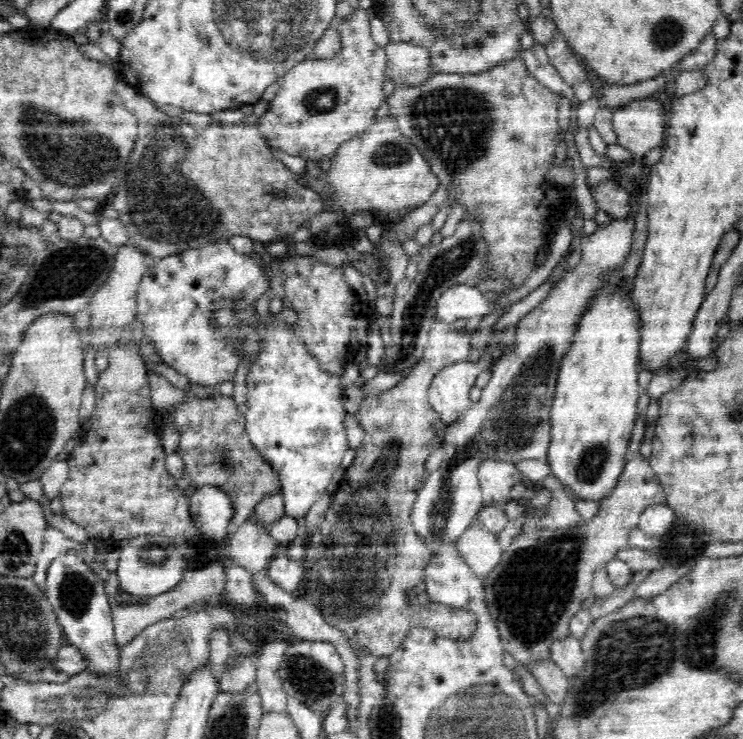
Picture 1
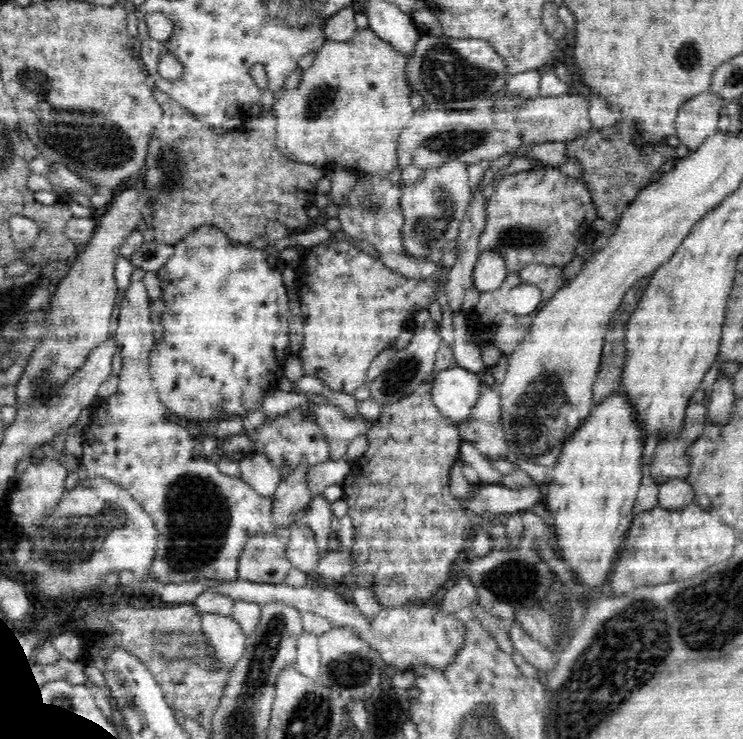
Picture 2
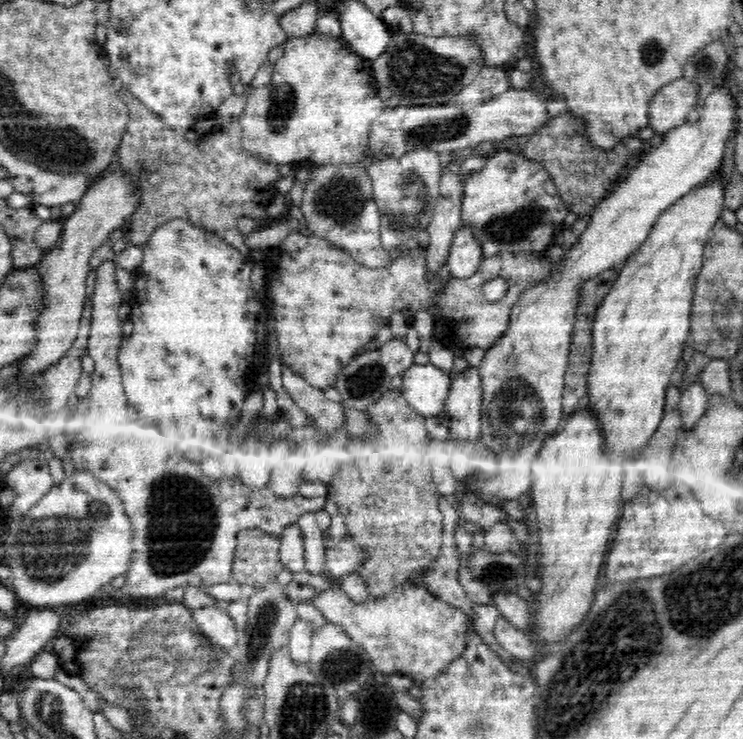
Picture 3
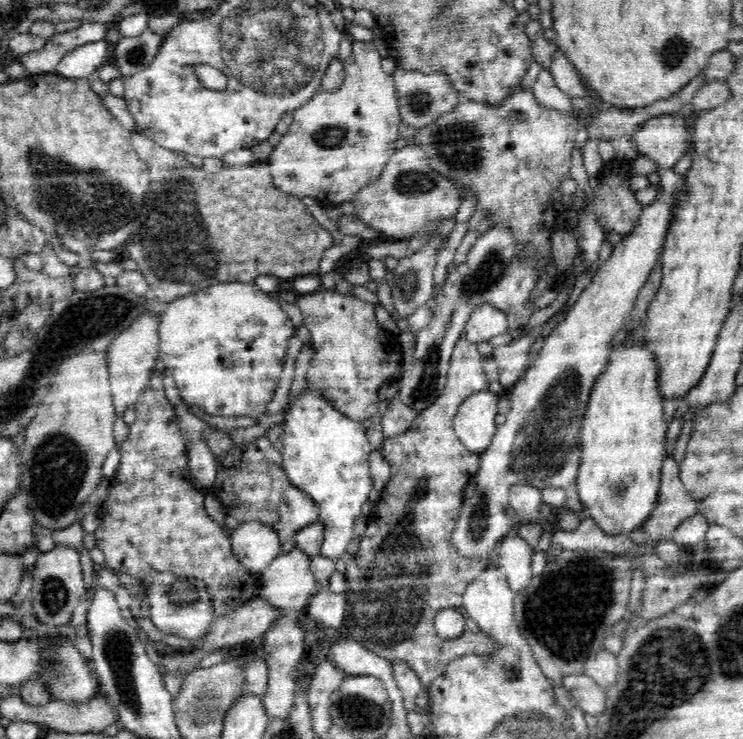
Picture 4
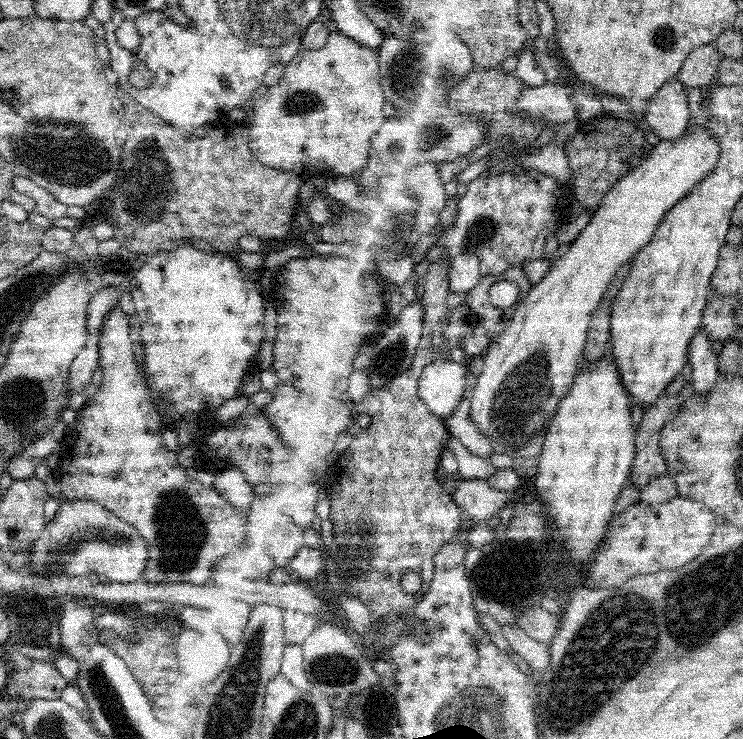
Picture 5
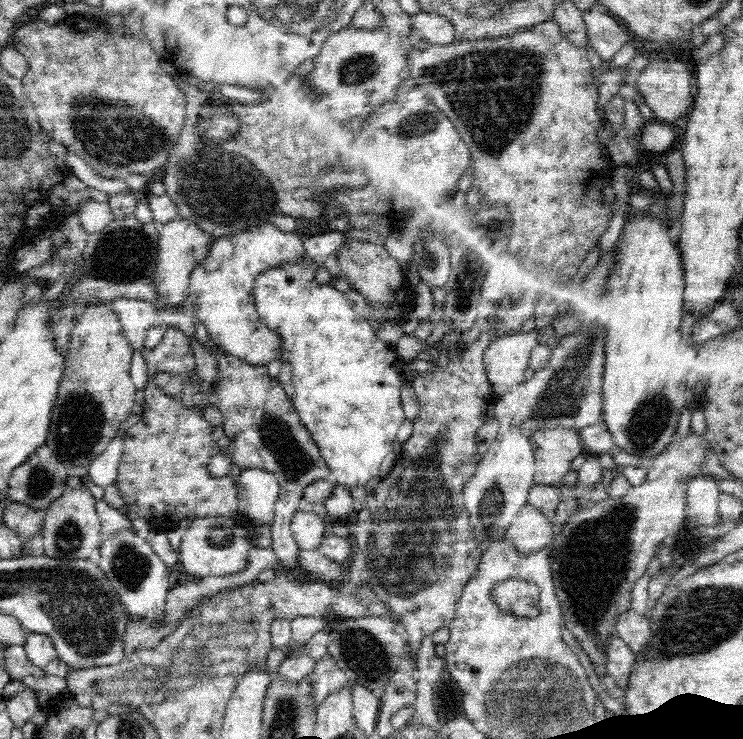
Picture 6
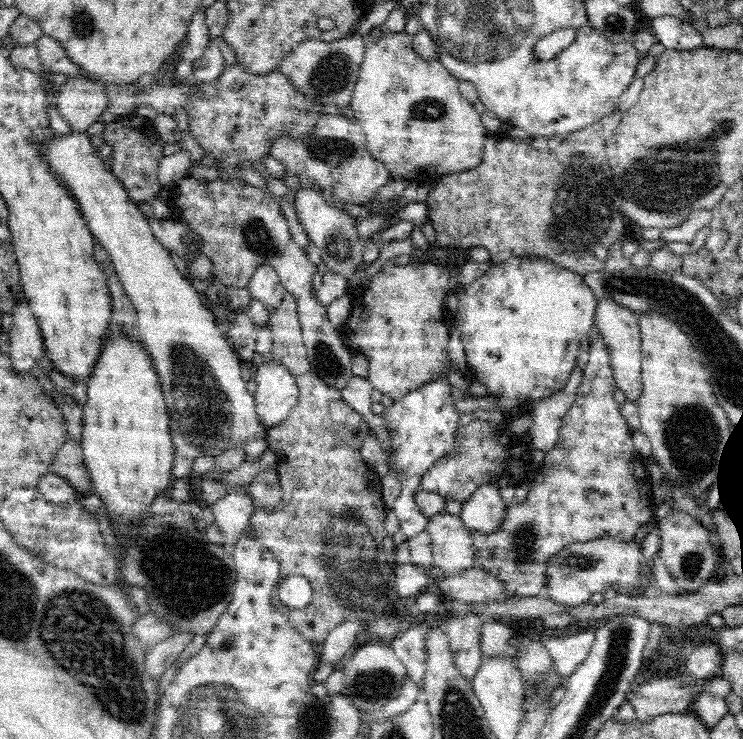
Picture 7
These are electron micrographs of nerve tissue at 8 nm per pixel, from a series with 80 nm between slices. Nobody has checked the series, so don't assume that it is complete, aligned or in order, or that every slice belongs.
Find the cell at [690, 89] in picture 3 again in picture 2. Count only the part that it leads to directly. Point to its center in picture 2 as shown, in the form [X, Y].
[699, 117]

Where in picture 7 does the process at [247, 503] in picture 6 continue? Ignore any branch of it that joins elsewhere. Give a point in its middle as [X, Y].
[484, 511]

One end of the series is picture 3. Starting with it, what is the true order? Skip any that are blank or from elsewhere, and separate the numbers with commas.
3, 2, 5, 7, 4, 1, 6

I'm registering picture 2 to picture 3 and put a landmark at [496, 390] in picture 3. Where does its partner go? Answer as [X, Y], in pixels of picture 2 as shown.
[523, 395]

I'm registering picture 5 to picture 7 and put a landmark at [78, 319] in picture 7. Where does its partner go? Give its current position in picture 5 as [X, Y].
[648, 329]

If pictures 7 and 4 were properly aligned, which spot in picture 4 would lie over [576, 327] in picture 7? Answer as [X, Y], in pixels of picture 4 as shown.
[172, 351]

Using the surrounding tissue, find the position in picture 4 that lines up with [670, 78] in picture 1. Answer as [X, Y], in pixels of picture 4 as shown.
[681, 95]

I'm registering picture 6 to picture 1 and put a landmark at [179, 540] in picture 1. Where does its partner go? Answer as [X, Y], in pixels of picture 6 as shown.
[234, 518]

